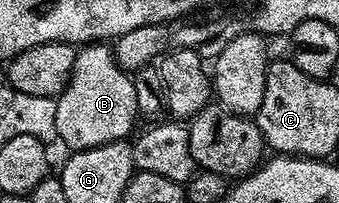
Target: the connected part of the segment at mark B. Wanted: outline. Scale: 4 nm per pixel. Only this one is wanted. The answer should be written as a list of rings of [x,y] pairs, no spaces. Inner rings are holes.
[[[101,42],[84,45],[76,53],[74,68],[66,84],[67,89],[57,96],[55,105],[57,106],[57,137],[68,144],[68,149],[96,148],[114,140],[127,140],[132,135],[131,127],[135,124],[135,118],[140,115],[137,92],[132,77],[125,69],[118,66],[114,51],[108,45]]]

